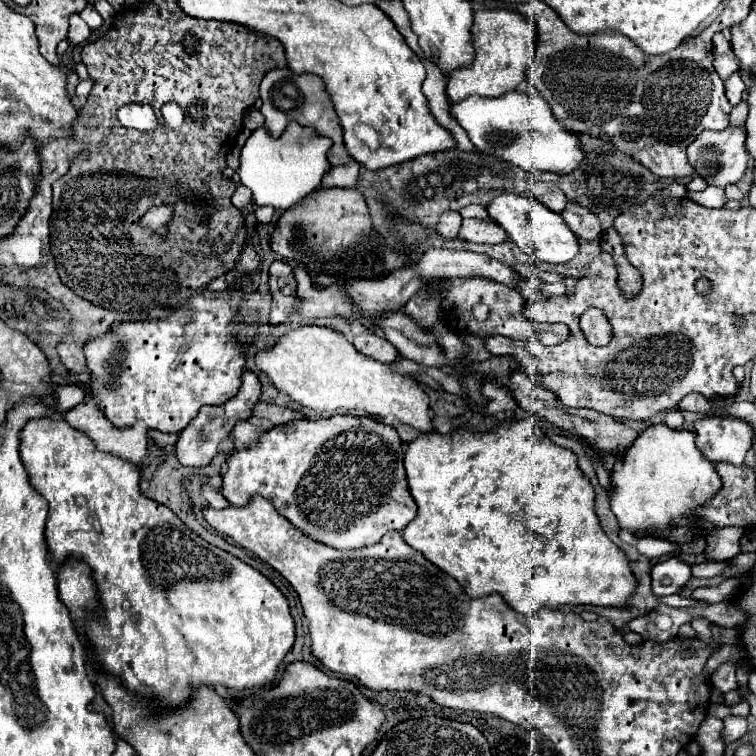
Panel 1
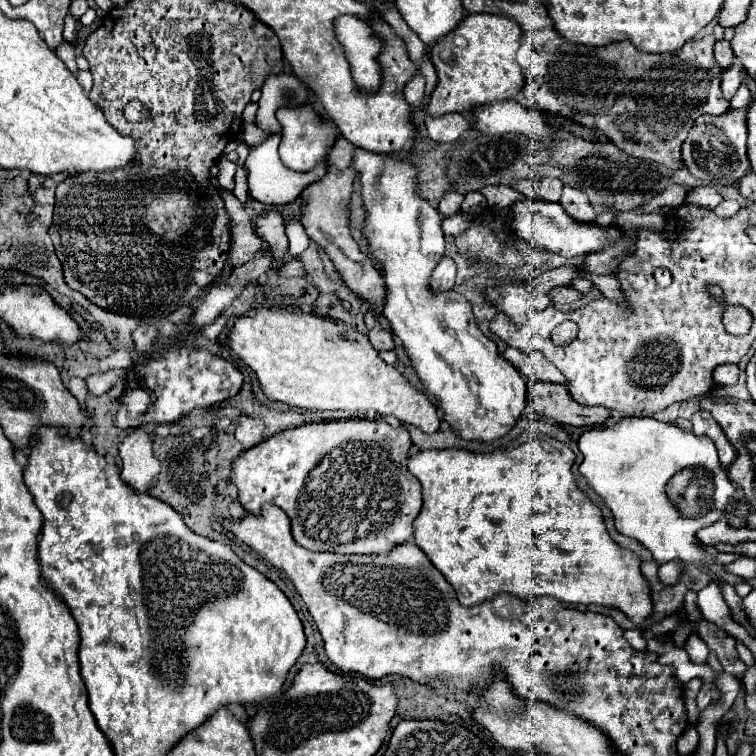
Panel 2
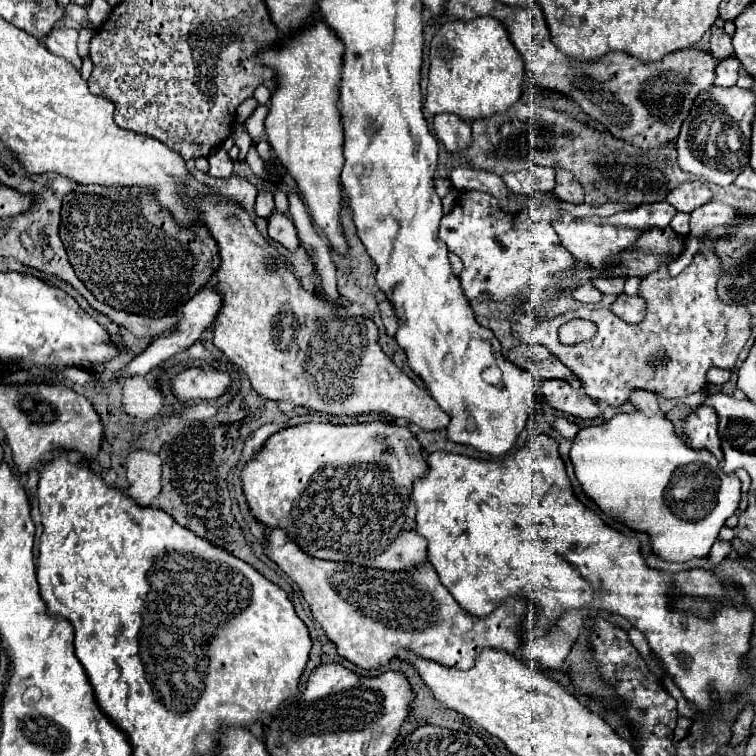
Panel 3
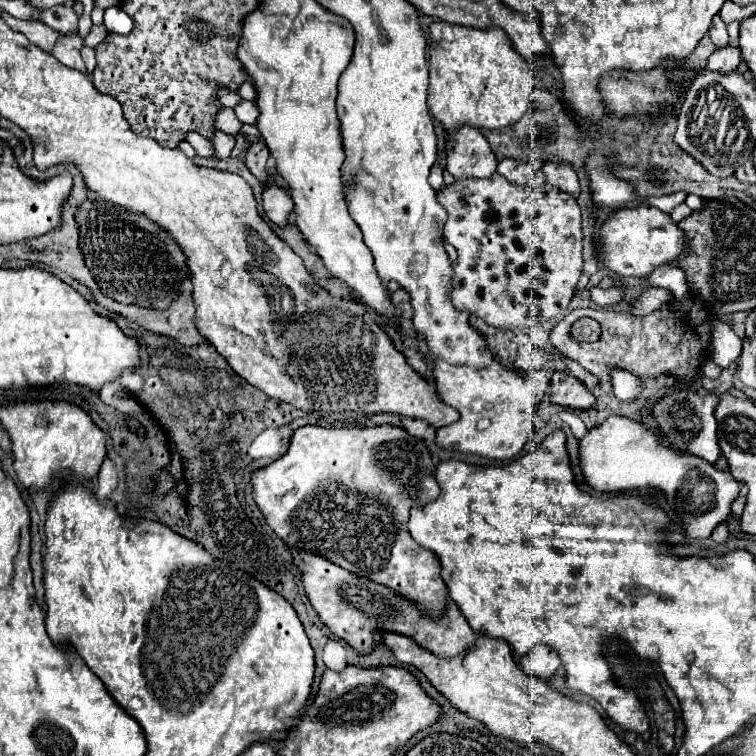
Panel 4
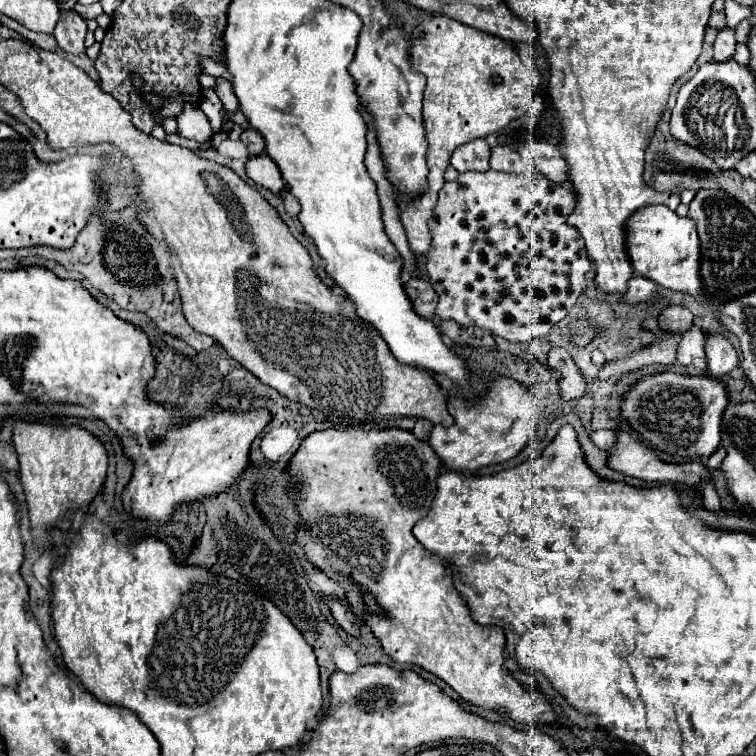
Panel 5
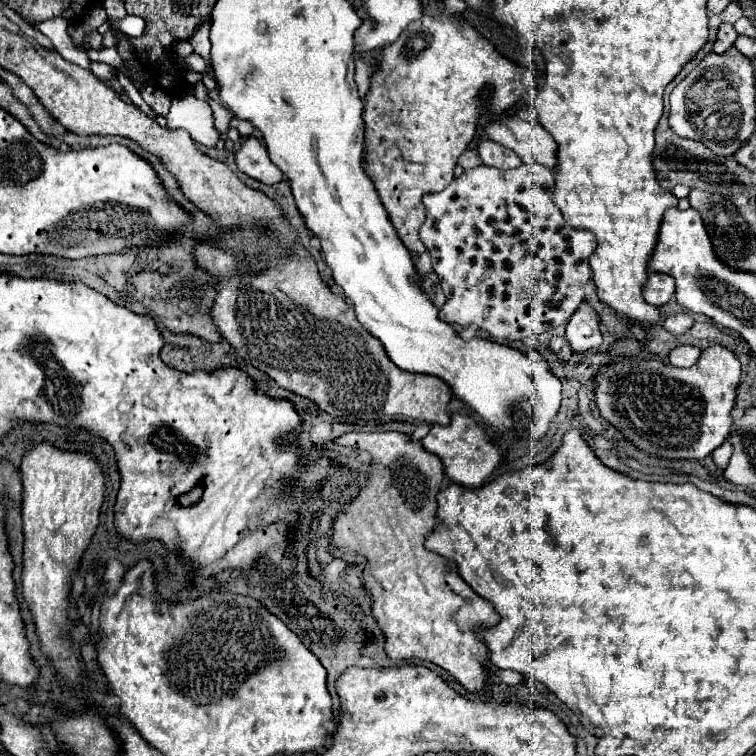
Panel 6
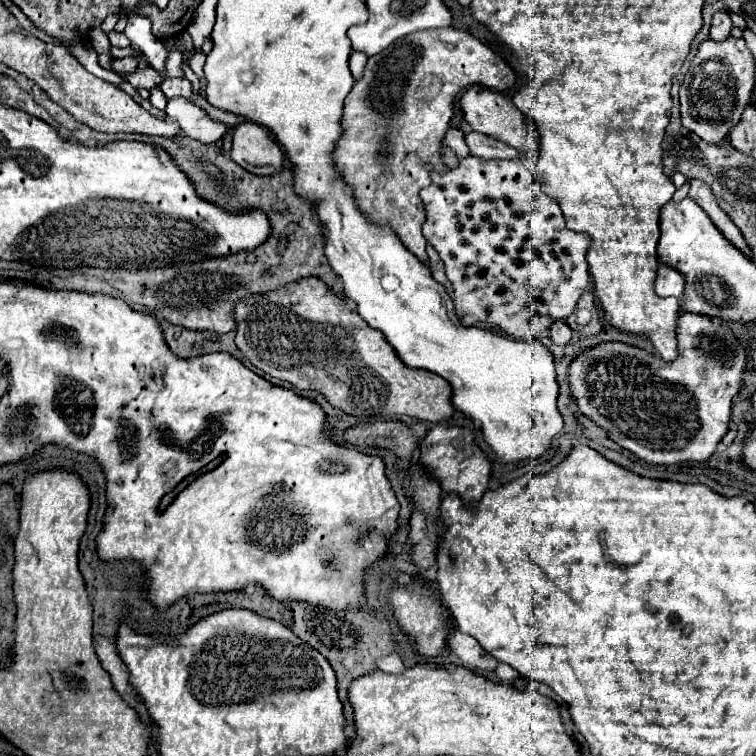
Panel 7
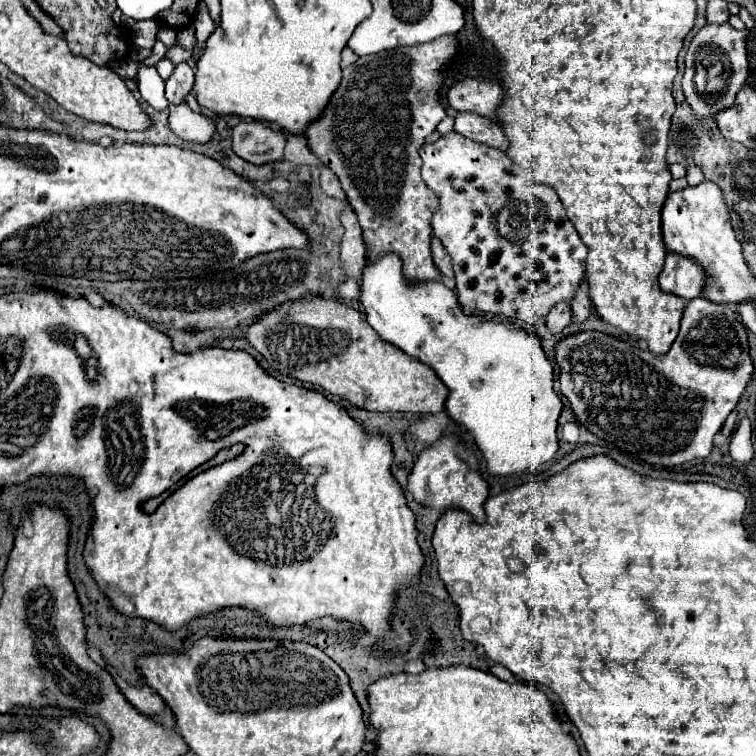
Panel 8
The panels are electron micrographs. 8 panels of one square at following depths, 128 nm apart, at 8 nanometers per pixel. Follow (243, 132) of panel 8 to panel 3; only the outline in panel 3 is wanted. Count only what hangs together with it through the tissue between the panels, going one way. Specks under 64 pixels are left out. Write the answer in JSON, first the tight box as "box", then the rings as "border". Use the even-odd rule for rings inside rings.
{"box":[268,212,300,252],"border":[[[274,212],[268,218],[268,236],[270,236],[270,240],[282,244],[288,252],[296,252],[300,248],[296,228],[294,228],[292,220],[288,216],[284,216],[284,214]]]}

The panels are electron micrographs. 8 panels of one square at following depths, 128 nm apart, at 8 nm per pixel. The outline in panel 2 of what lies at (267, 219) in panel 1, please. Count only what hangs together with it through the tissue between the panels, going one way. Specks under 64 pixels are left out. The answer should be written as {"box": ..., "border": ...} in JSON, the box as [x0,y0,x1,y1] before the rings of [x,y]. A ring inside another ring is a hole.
{"box":[234,166,250,206],"border":[[[238,166],[238,170],[236,170],[236,188],[234,188],[234,194],[242,202],[242,206],[246,206],[250,194],[248,194],[248,188],[246,188],[246,170],[244,170],[244,166]]]}

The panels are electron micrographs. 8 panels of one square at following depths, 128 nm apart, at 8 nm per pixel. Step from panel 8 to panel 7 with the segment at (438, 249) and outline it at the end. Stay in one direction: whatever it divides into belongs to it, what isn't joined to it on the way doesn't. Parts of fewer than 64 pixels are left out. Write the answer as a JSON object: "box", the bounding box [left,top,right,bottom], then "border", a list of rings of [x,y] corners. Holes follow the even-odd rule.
{"box":[428,246,452,294],"border":[[[428,246],[428,258],[430,258],[428,266],[430,266],[432,278],[436,278],[436,282],[440,282],[440,284],[446,288],[448,294],[452,294],[452,284],[448,282],[448,278],[446,278],[446,274],[444,274],[444,264],[442,264],[438,252],[436,252],[432,246]]]}

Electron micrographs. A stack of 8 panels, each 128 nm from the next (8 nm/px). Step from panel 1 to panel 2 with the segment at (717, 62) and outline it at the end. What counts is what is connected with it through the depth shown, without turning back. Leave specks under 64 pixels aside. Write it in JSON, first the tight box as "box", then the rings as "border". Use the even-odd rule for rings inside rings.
{"box":[714,40,734,70],"border":[[[728,40],[716,42],[716,46],[714,46],[714,58],[716,58],[716,62],[718,62],[718,66],[722,70],[726,70],[726,68],[732,66],[734,54],[732,54],[732,48],[730,48],[730,42]]]}

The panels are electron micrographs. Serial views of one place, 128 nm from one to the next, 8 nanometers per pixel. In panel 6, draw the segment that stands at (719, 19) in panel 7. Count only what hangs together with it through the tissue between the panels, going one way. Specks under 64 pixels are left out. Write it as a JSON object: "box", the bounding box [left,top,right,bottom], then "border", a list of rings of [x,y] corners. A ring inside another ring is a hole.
{"box":[714,24,738,54],"border":[[[722,24],[718,30],[718,40],[714,42],[714,52],[716,54],[724,54],[738,38],[738,32],[734,30],[732,24]]]}

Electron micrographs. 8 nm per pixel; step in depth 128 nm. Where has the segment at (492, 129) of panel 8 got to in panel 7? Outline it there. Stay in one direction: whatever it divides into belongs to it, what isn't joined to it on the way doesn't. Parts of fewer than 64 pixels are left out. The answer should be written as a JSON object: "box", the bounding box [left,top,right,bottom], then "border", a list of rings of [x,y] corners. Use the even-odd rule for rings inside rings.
{"box":[466,132,520,160],"border":[[[466,132],[466,144],[470,148],[472,156],[486,158],[486,160],[512,160],[518,158],[520,152],[500,140],[494,140],[490,136],[478,134],[478,132]]]}

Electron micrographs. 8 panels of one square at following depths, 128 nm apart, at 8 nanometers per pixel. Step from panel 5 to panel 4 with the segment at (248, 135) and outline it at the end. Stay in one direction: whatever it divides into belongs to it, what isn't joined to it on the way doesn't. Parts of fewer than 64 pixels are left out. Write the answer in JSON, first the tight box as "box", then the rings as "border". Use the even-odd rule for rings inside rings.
{"box":[246,142,268,182],"border":[[[254,142],[250,144],[250,148],[246,150],[246,166],[248,170],[260,180],[260,182],[268,182],[268,172],[266,172],[266,164],[268,164],[268,148],[264,142]]]}

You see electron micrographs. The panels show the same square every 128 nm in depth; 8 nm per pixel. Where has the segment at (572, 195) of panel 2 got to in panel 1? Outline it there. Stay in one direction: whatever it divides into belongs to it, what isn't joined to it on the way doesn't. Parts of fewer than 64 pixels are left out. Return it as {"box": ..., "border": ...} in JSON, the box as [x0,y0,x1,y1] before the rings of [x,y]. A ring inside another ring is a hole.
{"box":[562,204,602,242],"border":[[[568,204],[566,210],[562,212],[562,218],[568,224],[568,228],[578,238],[582,238],[586,242],[596,242],[600,238],[600,234],[602,234],[598,218],[590,210],[586,210],[586,208],[578,206],[578,204]]]}

